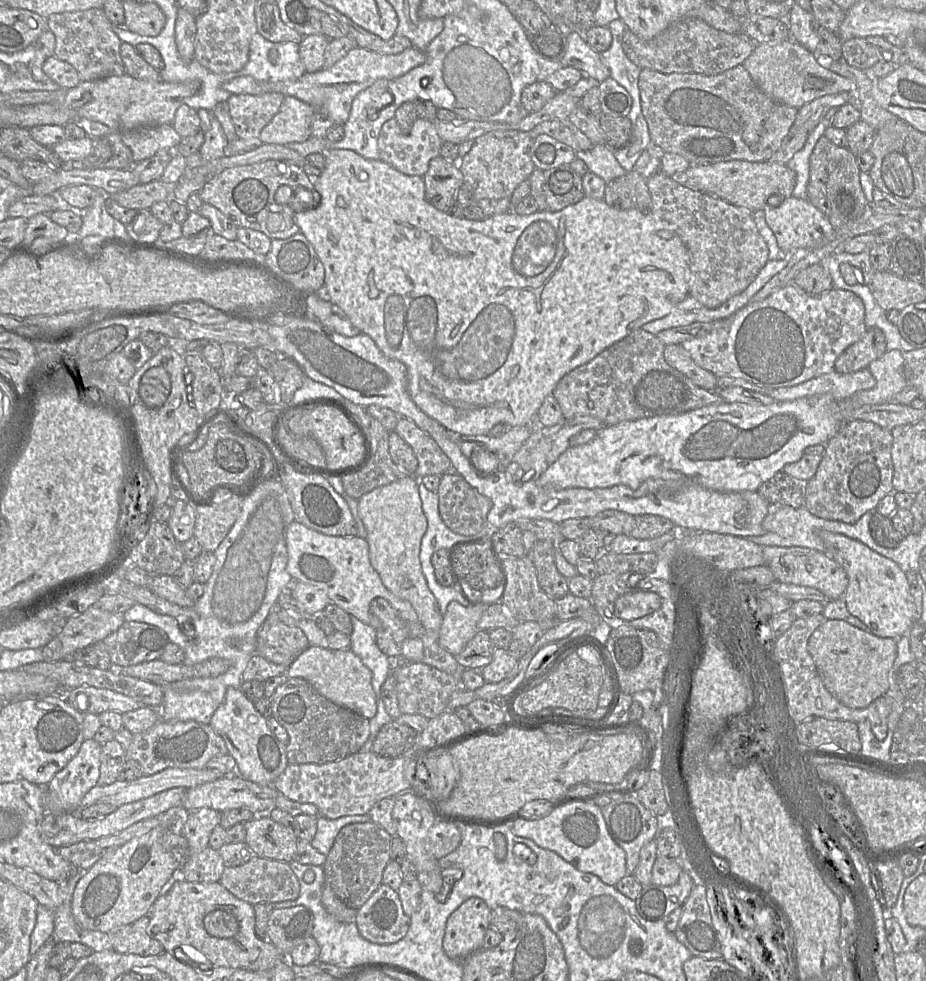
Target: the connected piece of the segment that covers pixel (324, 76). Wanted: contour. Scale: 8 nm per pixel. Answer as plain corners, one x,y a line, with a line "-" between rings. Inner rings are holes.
355,47
330,68
317,72
305,73
296,80
259,81
252,76
238,76
225,81
222,88
231,94
261,95
269,92
293,96
311,105
317,112
325,113
334,124
344,125
350,114
355,97
380,79
396,79
415,67
424,64
426,55
415,47
408,48
399,54
385,55

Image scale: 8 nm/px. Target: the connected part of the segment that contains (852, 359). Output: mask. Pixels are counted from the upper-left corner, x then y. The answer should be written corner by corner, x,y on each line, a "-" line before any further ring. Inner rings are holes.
877,327
867,328
863,337
838,357
835,371
846,374
866,369
886,351
884,332

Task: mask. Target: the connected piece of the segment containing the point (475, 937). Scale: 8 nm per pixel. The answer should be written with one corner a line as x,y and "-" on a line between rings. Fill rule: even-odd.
472,897
449,916
443,939
443,949
449,958
463,961
482,949
491,911
484,900

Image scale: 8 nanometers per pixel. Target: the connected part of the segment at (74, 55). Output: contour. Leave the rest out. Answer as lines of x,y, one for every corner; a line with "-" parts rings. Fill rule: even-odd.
92,8
84,11
56,13
50,15
46,20
55,36
56,46
54,55
60,60
71,64
78,72
80,81
99,80
126,74
120,55
122,42
114,32
114,25
106,17
103,9

